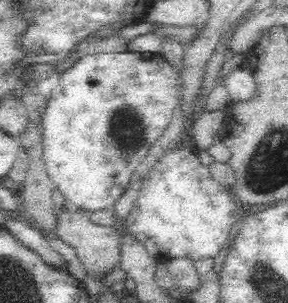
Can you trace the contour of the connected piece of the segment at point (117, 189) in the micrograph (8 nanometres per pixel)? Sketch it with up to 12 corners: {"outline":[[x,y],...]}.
{"outline":[[88,54],[38,138],[87,214],[126,190],[179,103],[158,54]]}

